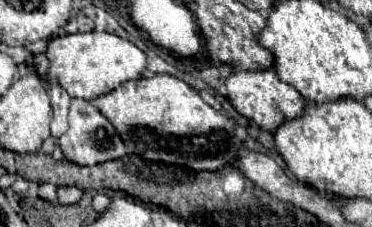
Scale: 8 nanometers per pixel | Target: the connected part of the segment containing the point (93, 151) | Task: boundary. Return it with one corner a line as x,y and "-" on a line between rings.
71,99
69,131
63,137
59,137
59,145
65,159
75,165
97,165
103,161
119,159
127,153
127,147
123,145
115,127
107,121
107,117
99,109
91,107
91,103
85,99

